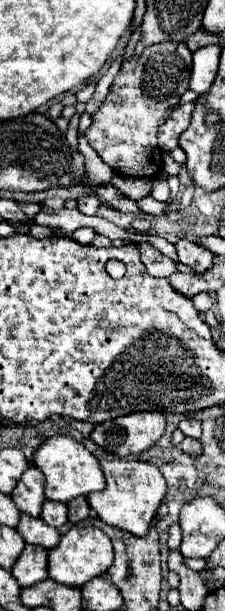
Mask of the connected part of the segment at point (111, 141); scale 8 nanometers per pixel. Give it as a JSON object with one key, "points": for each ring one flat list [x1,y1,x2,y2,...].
{"points":[[184,42,154,44,140,56,130,56,122,62,106,100,86,130,90,146,114,172,134,178,152,178,162,172,162,150,158,148,156,134,166,122,168,112,178,106,180,96,188,90,190,72,192,52]]}

